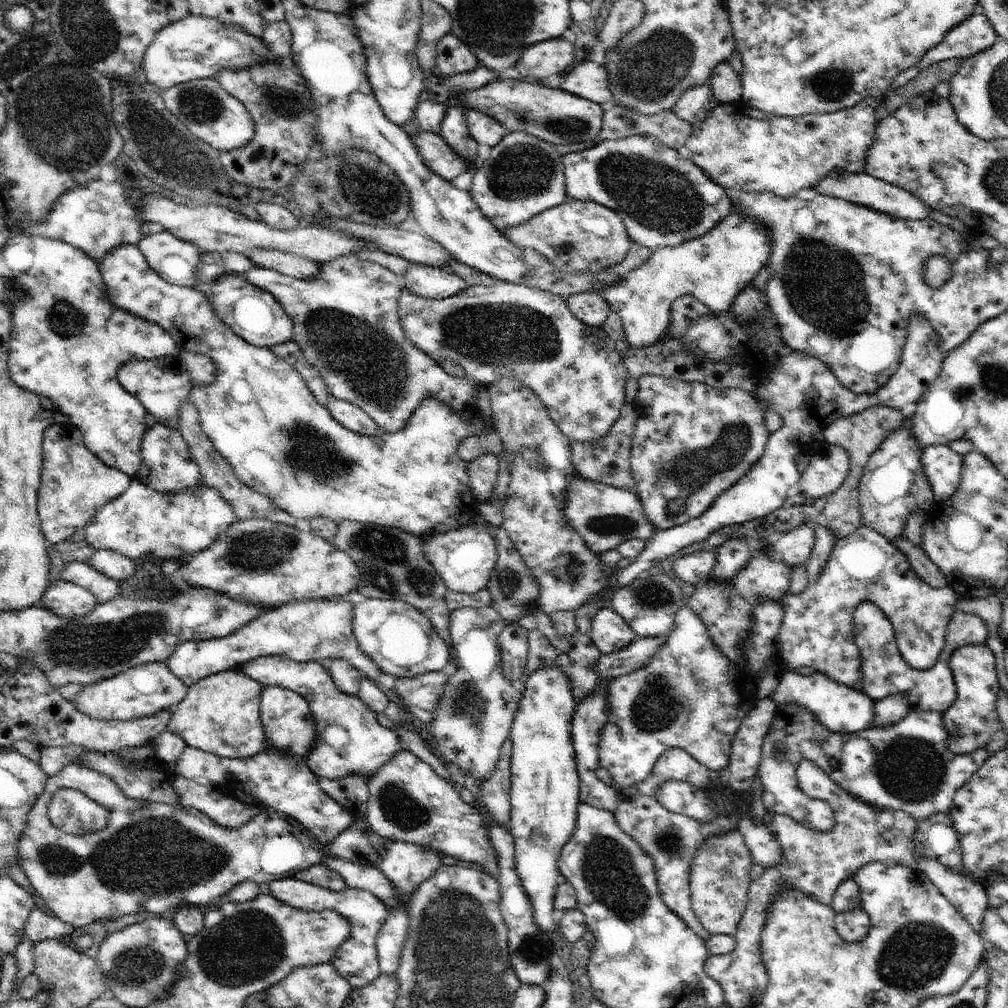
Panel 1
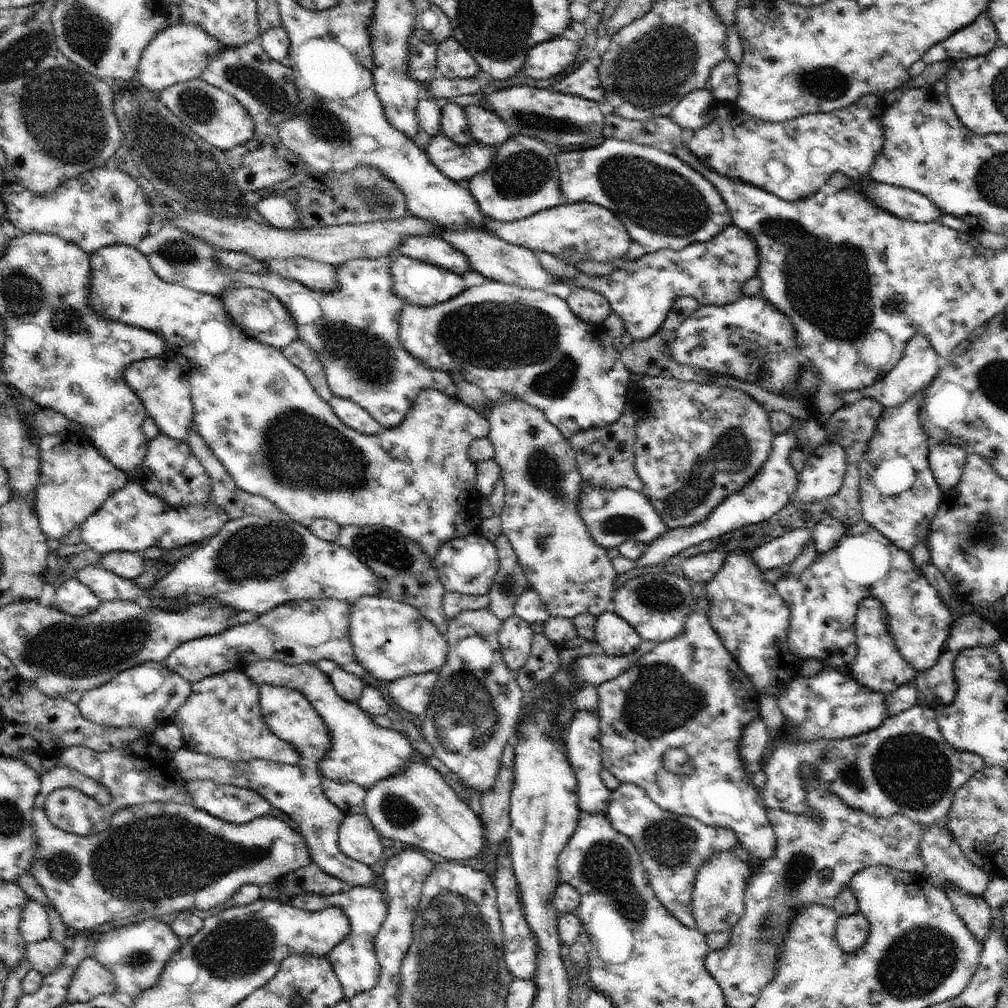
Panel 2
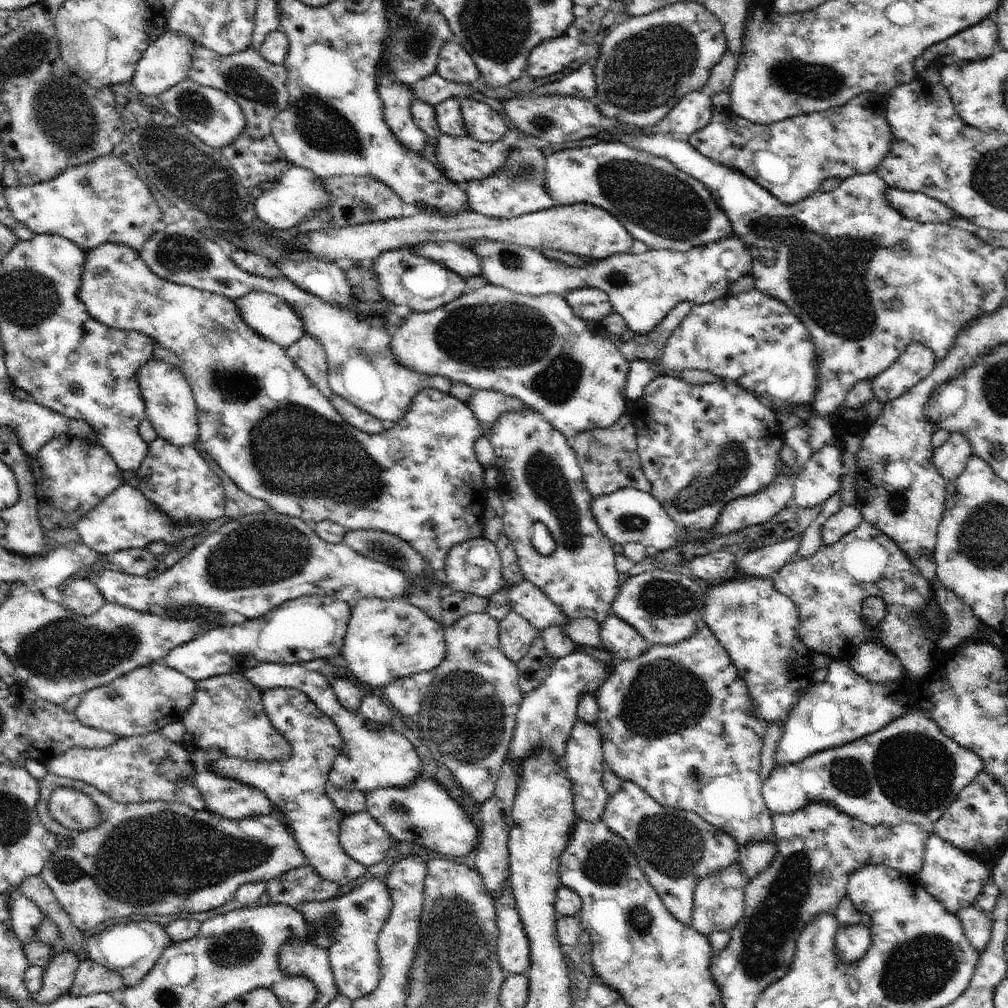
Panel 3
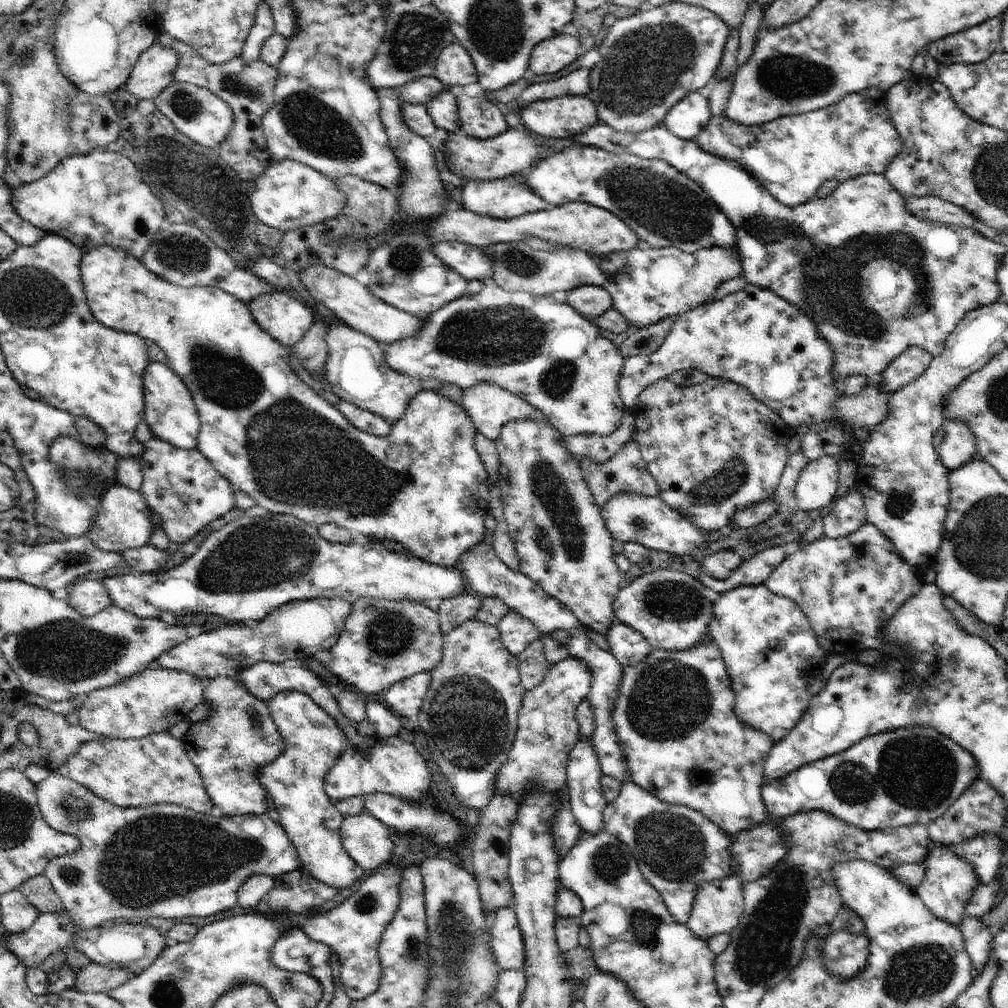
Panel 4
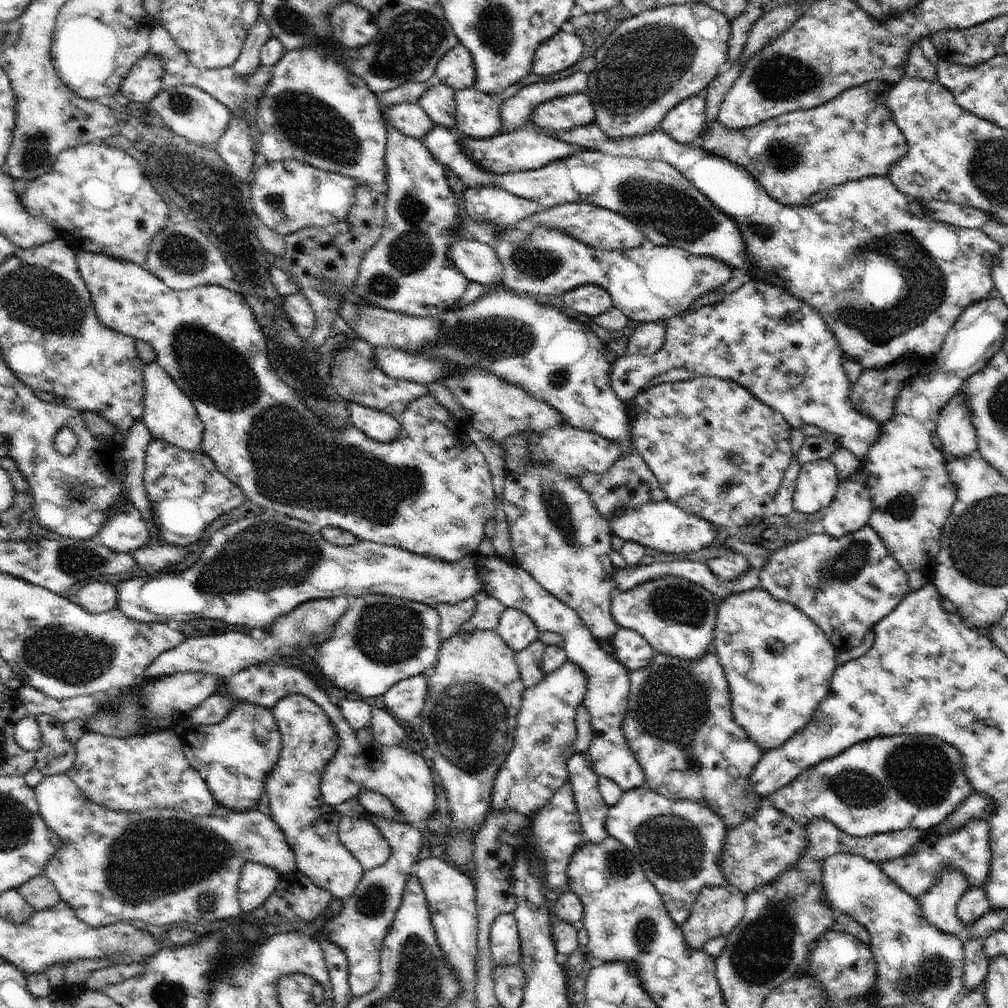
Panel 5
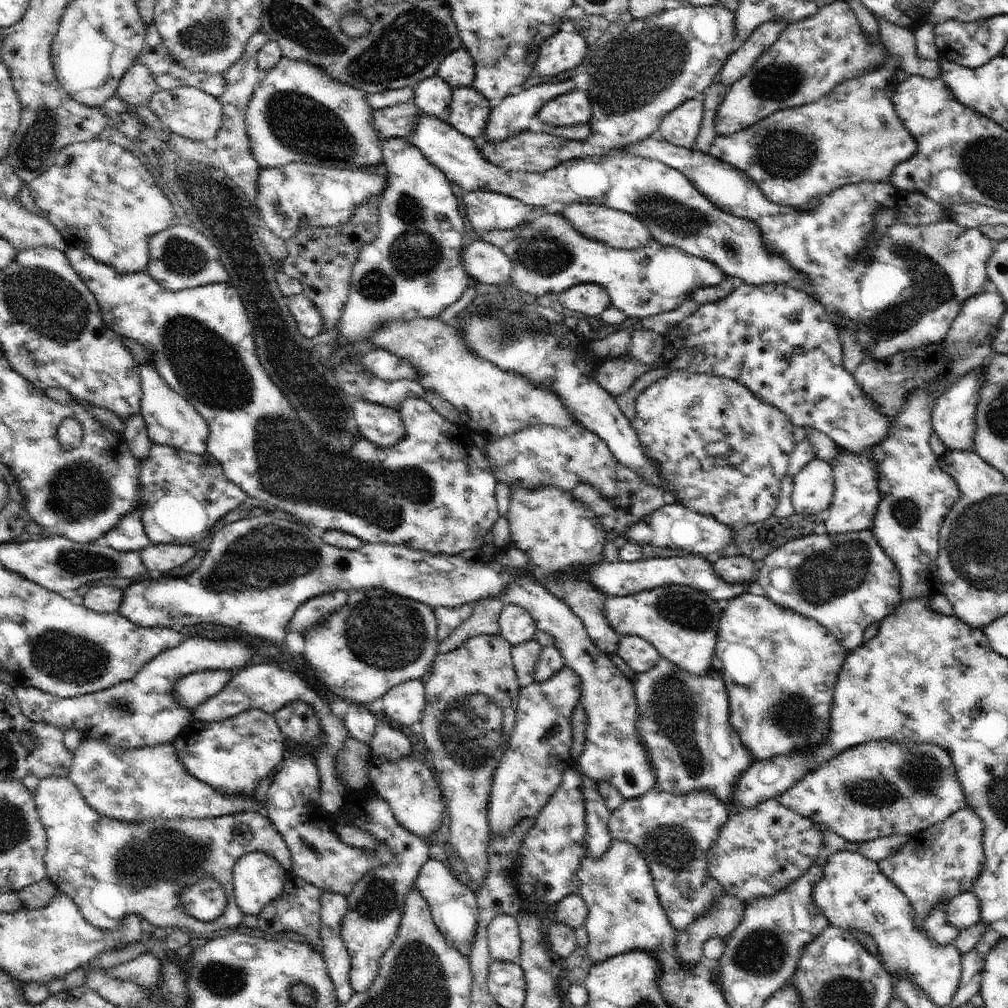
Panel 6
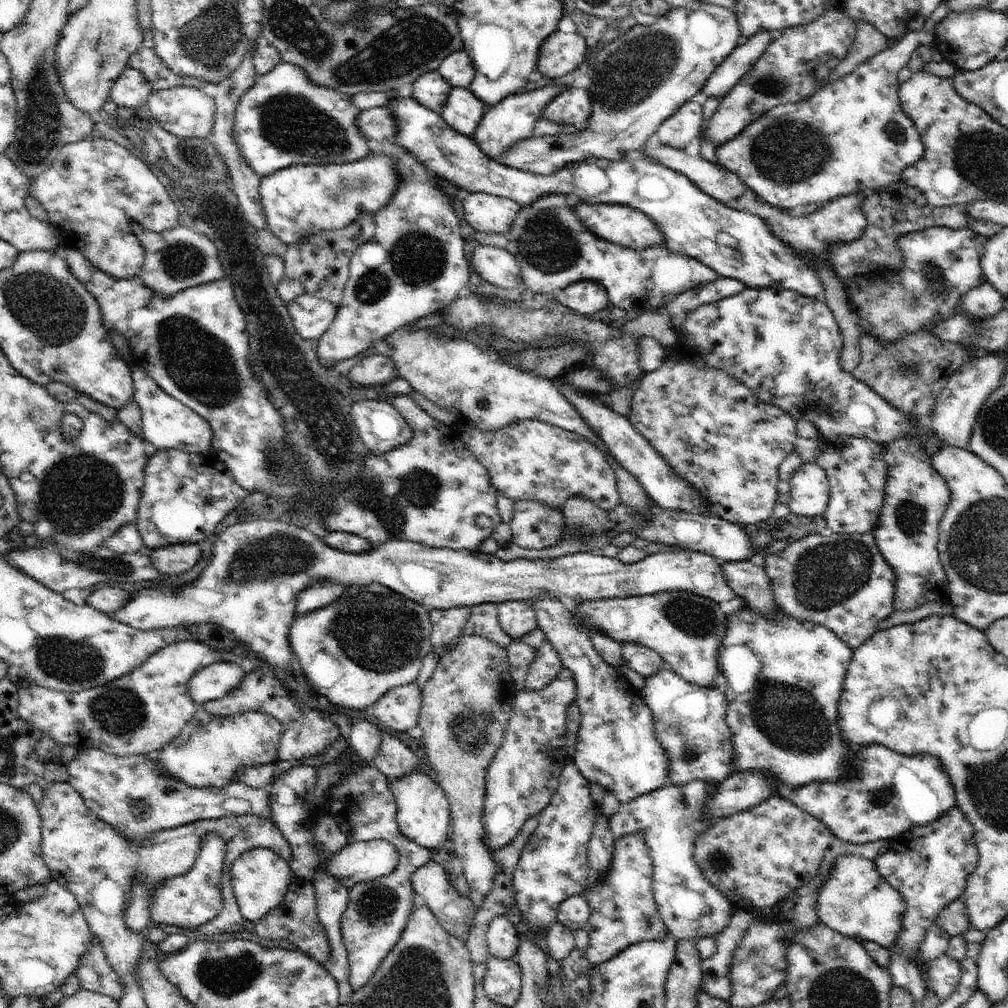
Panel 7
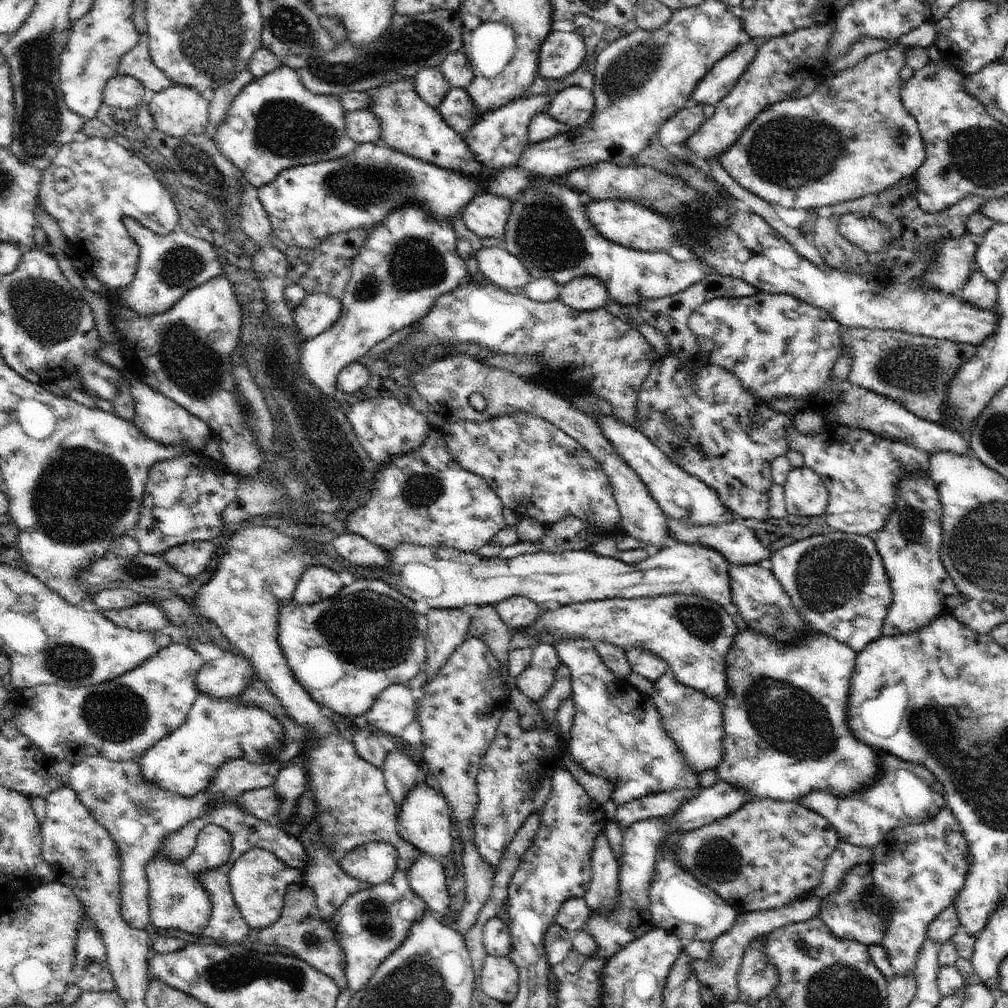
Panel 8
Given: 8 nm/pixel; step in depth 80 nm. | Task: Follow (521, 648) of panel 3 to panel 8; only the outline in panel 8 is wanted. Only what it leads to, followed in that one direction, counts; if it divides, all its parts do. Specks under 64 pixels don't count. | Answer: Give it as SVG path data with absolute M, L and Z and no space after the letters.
M510 596L495 605L498 617L504 622L508 631L522 630L534 624L542 614L540 606L528 596Z

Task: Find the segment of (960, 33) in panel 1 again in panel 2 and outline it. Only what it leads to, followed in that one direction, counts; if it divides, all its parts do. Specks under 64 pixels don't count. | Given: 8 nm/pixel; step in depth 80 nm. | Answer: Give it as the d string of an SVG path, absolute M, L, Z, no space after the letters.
M981 12L973 23L958 29L946 40L935 44L925 52L922 60L927 64L971 59L984 56L999 45L995 24L986 12Z

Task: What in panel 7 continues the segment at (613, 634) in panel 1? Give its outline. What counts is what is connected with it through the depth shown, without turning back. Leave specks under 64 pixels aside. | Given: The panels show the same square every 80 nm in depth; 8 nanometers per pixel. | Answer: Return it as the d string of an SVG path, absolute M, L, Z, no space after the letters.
M624 643L621 653L623 662L644 678L666 667L666 662L655 650L641 644Z

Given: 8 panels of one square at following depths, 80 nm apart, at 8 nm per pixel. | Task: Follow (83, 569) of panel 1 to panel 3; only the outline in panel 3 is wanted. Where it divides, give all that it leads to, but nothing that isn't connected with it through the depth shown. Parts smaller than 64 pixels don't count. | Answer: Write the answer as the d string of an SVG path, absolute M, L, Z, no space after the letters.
M252 513L231 519L155 579L120 573L112 568L91 573L87 579L98 587L106 603L130 606L137 611L150 612L150 604L159 604L162 608L206 606L216 612L239 612L247 620L260 618L286 601L300 597L334 597L353 607L362 597L390 600L404 596L413 587L413 582L405 573L390 568L390 565L363 557L344 542L322 540L314 532L312 524L286 515L270 516L267 524L267 518L264 513Z

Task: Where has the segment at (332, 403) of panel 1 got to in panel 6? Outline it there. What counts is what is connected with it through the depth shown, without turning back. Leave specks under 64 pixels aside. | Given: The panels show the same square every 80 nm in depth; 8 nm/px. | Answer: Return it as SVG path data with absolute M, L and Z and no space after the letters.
M356 400L351 412L360 435L378 448L392 447L406 436L404 422L399 412L392 408Z

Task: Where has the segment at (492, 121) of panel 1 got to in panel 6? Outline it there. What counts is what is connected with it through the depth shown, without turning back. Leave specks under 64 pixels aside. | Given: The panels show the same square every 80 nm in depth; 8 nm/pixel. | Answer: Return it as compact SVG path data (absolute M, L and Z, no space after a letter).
M473 87L454 89L448 124L460 134L481 141L493 105Z

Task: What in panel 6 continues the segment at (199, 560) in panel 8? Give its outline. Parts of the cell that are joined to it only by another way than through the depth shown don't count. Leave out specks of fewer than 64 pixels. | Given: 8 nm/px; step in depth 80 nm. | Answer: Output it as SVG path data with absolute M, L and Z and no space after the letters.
M158 543L150 545L140 552L142 563L148 572L166 574L176 568L182 567L195 556L197 550L190 545L174 545Z

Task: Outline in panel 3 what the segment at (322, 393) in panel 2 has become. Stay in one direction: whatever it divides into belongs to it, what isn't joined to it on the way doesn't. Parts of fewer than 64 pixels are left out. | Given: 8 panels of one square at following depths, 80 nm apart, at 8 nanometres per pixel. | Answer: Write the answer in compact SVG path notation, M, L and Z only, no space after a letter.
M305 334L296 343L285 348L285 353L328 400L336 396L327 377L326 353L318 339Z

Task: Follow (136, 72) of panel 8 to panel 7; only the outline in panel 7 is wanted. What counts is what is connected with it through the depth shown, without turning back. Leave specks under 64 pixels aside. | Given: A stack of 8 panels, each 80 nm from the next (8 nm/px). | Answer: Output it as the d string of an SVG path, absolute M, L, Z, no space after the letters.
M151 29L144 30L144 38L138 50L130 56L127 67L142 71L146 80L151 84L154 91L169 88L176 88L184 85L187 87L196 87L203 90L207 95L214 97L217 93L217 85L204 79L195 79L189 76L180 76L171 71L159 56L156 54L153 45L153 34Z

